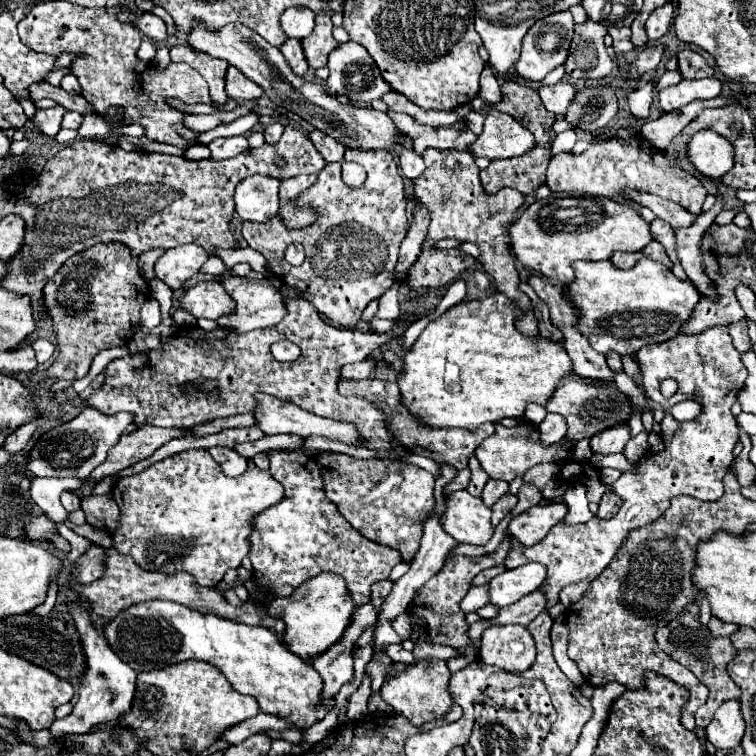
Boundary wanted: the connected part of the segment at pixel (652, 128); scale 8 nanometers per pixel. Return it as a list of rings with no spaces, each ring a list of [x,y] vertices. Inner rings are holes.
[[[716,97],[716,99],[696,99],[688,105],[684,105],[682,109],[676,109],[676,111],[670,111],[654,121],[646,121],[642,127],[640,127],[640,133],[646,141],[650,141],[652,147],[664,151],[666,145],[682,133],[684,125],[688,125],[696,115],[698,111],[706,109],[706,107],[720,107],[720,105],[728,105],[728,103],[734,103],[734,99],[726,99],[726,97]]]

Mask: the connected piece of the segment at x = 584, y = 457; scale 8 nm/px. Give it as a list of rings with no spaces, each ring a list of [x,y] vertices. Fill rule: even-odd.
[[[584,439],[584,441],[578,441],[576,443],[576,447],[574,447],[574,457],[578,459],[578,461],[590,461],[590,457],[592,457],[592,449],[590,449],[590,439]]]

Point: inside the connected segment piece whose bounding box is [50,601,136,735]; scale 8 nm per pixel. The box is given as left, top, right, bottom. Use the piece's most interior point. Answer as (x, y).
(107, 687)

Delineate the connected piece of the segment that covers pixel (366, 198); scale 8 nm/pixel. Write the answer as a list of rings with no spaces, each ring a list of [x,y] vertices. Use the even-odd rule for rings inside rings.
[[[346,149],[344,161],[354,161],[362,165],[368,173],[366,185],[362,189],[350,189],[342,183],[342,163],[328,163],[320,173],[316,183],[308,189],[308,201],[318,207],[318,221],[306,229],[290,231],[286,229],[278,217],[266,221],[266,223],[244,223],[242,225],[242,237],[248,241],[248,245],[262,253],[268,261],[268,267],[274,277],[278,277],[284,285],[296,289],[304,299],[312,301],[318,313],[326,315],[336,325],[356,325],[360,321],[362,311],[372,299],[378,299],[394,281],[394,267],[398,259],[398,249],[402,239],[406,237],[406,197],[402,187],[400,171],[392,159],[392,155],[386,149]],[[300,243],[306,249],[306,259],[300,267],[292,267],[284,259],[284,251],[288,245]]]

